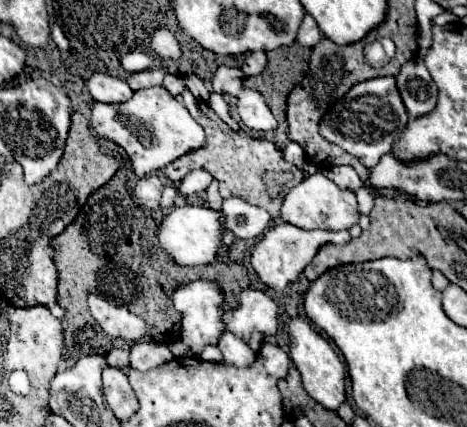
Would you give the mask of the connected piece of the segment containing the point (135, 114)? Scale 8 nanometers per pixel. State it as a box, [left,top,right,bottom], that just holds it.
[91,87,205,177]

